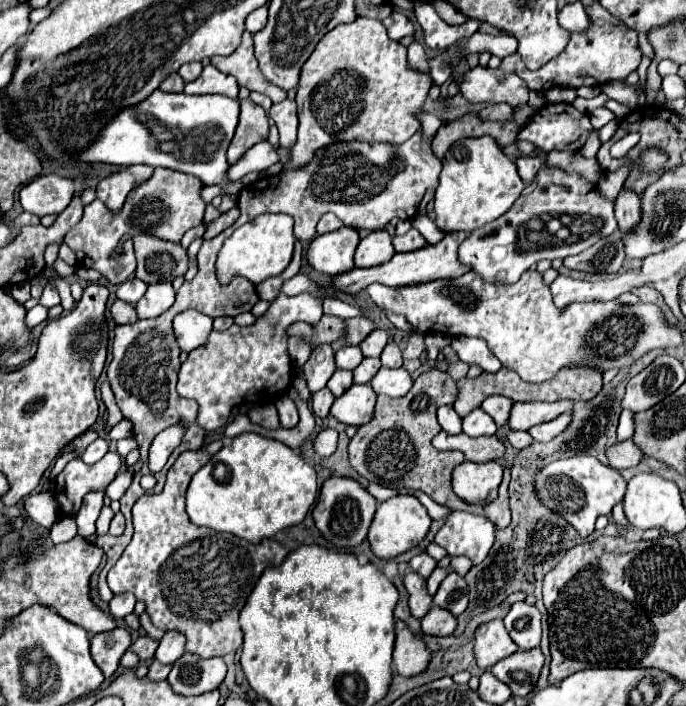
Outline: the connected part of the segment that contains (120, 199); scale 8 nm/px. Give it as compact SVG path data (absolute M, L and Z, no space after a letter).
M131 165L119 173L101 179L97 185L97 199L103 201L111 213L119 213L133 185L141 183L143 179L149 179L151 175L153 175L153 167Z

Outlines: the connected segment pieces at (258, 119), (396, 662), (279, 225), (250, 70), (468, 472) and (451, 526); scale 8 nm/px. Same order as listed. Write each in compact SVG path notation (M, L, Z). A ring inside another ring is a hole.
M241 99L241 111L239 111L239 125L235 129L233 141L227 151L227 161L233 165L241 155L257 145L259 141L265 141L269 135L269 123L267 113L255 105L251 99Z
M395 619L395 649L393 649L393 667L399 675L417 675L425 671L427 663L431 659L429 649L425 643L415 637L409 627Z
M285 213L259 215L257 219L235 229L235 233L225 241L223 249L219 251L219 259L217 259L217 273L223 279L243 275L251 283L259 285L261 281L283 273L283 269L291 261L293 243L295 243L295 237L293 237L293 217L291 215L285 215Z
M243 33L241 45L235 49L235 53L227 57L211 57L211 65L215 65L219 71L233 75L241 87L247 87L249 91L261 91L267 95L273 103L279 103L287 97L287 93L271 83L267 83L257 67L257 59L253 55L253 39L251 33Z
M463 461L453 471L453 491L467 503L489 503L497 497L503 467L497 461L471 463Z
M453 511L437 531L435 543L449 555L465 555L477 565L495 543L495 525L479 515Z

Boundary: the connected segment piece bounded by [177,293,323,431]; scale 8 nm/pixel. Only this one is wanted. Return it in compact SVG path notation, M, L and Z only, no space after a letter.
M283 293L271 303L269 311L251 327L231 325L227 331L211 331L203 347L193 349L181 363L177 393L185 399L195 399L199 403L197 423L205 431L215 431L227 425L229 413L241 403L277 401L283 397L293 383L293 361L287 353L287 331L293 323L317 323L323 317L321 299L307 293L287 297Z

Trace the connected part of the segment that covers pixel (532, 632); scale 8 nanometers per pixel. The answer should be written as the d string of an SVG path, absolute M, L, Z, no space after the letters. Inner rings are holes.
M515 603L509 615L503 619L511 639L517 643L519 649L527 651L539 647L541 643L541 615L537 607L527 603Z

